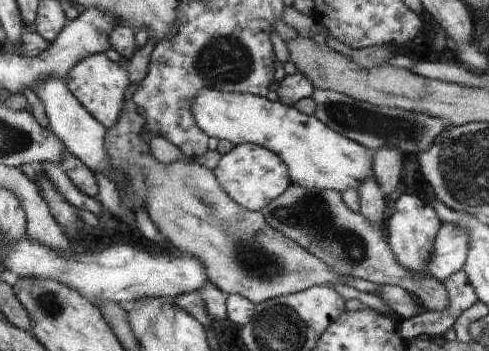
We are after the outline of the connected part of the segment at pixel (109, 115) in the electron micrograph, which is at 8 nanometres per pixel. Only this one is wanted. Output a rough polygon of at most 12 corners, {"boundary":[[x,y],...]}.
{"boundary":[[91,54],[64,77],[106,129],[131,92],[125,67]]}

